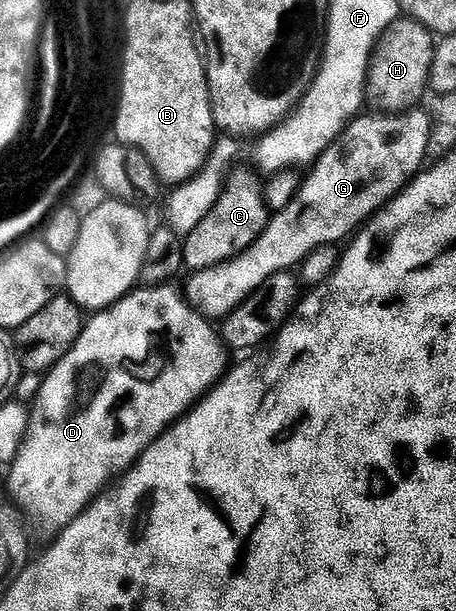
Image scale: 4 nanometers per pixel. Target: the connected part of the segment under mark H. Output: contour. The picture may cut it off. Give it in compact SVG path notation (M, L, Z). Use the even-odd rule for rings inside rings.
M410 16L396 18L391 27L379 38L375 51L371 54L371 67L367 70L366 101L371 102L376 111L394 112L403 111L408 107L414 107L419 102L418 98L428 89L428 78L431 66L437 55L437 38L427 27L416 22Z

